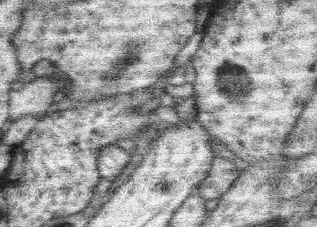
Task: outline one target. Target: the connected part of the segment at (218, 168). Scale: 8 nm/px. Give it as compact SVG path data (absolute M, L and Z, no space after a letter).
M214 157L207 177L200 182L197 188L201 198L206 201L213 198L218 199L229 188L229 184L239 178L239 172L233 168L235 168L235 162L231 162L227 158Z

